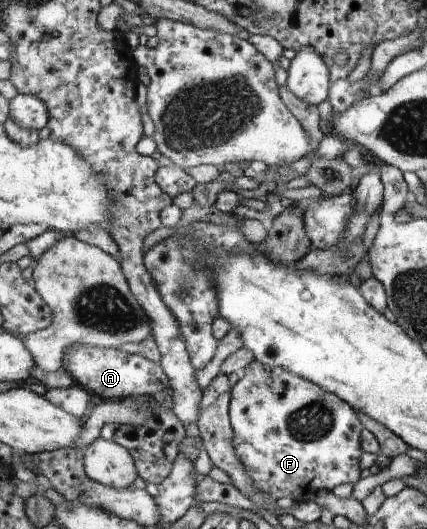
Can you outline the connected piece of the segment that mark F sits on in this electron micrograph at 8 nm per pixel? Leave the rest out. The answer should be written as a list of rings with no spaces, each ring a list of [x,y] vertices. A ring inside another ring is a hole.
[[[253,362],[243,372],[241,379],[234,385],[232,391],[232,400],[230,403],[230,420],[234,429],[234,436],[232,437],[235,444],[236,454],[241,458],[244,468],[247,470],[249,477],[252,479],[252,483],[258,489],[259,492],[265,492],[272,497],[273,500],[279,498],[294,498],[297,497],[297,487],[301,489],[307,489],[307,491],[320,491],[323,490],[333,492],[337,486],[343,484],[355,484],[361,479],[361,458],[364,454],[362,446],[362,431],[365,429],[362,420],[359,419],[358,411],[355,411],[354,407],[344,399],[341,399],[337,394],[327,391],[324,387],[321,387],[318,383],[305,379],[299,374],[294,374],[288,369],[282,367],[268,368],[262,363]]]

